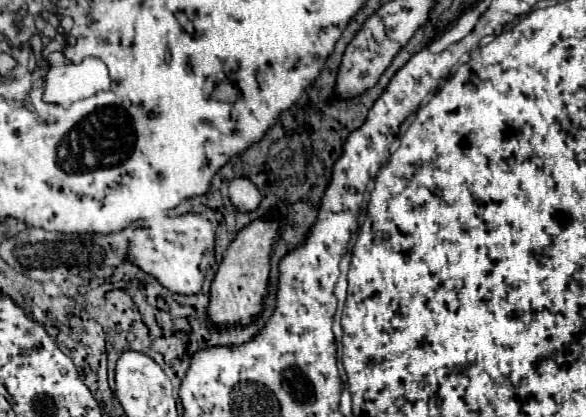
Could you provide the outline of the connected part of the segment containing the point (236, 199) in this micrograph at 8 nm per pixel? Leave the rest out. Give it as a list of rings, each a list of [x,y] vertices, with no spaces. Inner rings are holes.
[[[237,176],[229,182],[229,200],[233,202],[235,208],[239,210],[255,210],[259,206],[261,194],[259,188],[247,178],[247,176]]]

